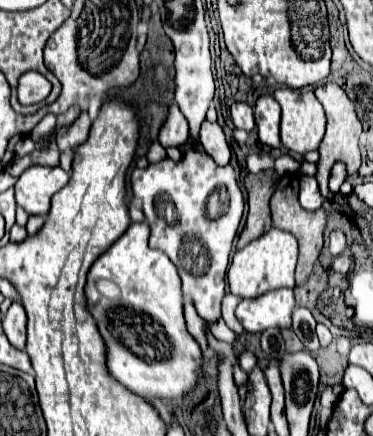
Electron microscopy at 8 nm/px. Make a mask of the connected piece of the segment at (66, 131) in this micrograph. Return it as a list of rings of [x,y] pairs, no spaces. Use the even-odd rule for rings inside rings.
[[[80,112],[80,116],[70,126],[58,128],[56,130],[56,146],[60,148],[60,152],[84,144],[88,140],[90,124],[92,124],[92,120],[90,120],[88,112]]]

